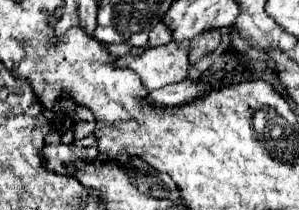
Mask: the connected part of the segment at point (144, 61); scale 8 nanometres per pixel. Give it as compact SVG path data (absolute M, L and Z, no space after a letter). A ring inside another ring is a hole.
M170 42L166 46L148 48L142 56L124 56L114 62L118 68L130 68L142 80L142 86L152 92L166 84L182 82L188 76L188 50L186 42Z

